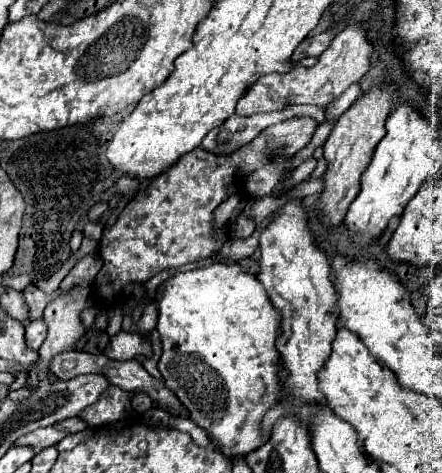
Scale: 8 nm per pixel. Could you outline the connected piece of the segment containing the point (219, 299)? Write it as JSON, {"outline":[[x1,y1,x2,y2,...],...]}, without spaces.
{"outline":[[217,263,185,273,177,273,157,291,161,337,159,371,165,379,165,387,171,389,181,405,189,411,189,419,207,431,213,445,229,457,247,457,269,441,263,435,263,415,279,401,279,351,275,339,279,337,279,311,271,307,267,293,259,279,245,273,237,263]]}

